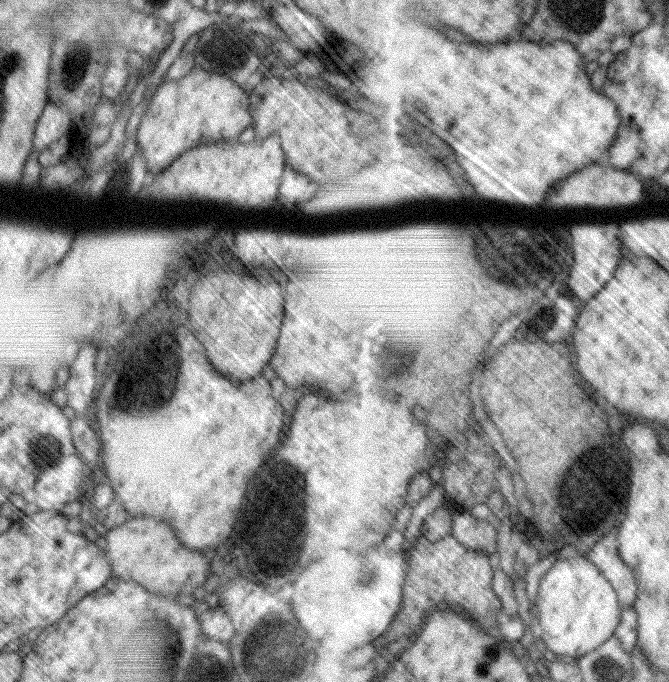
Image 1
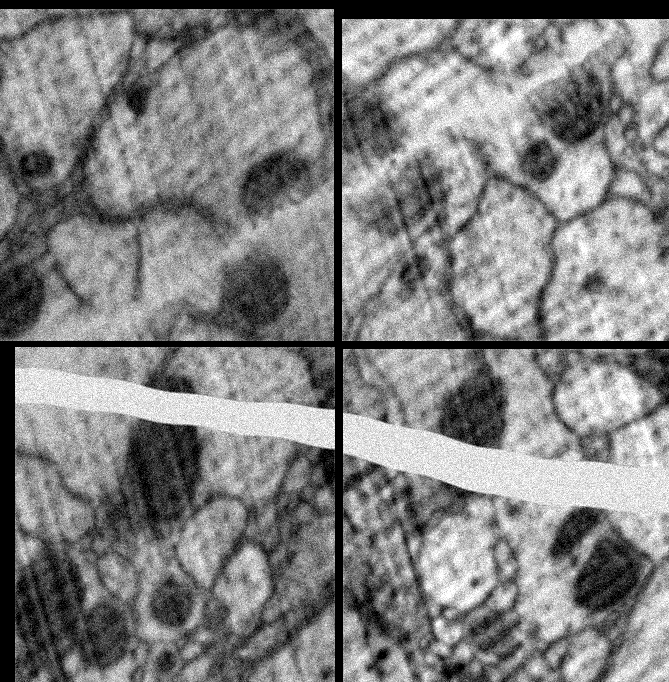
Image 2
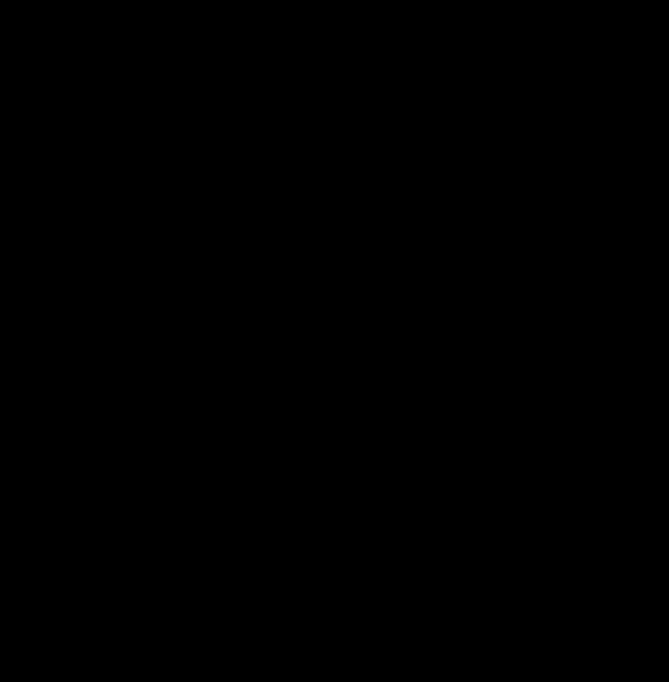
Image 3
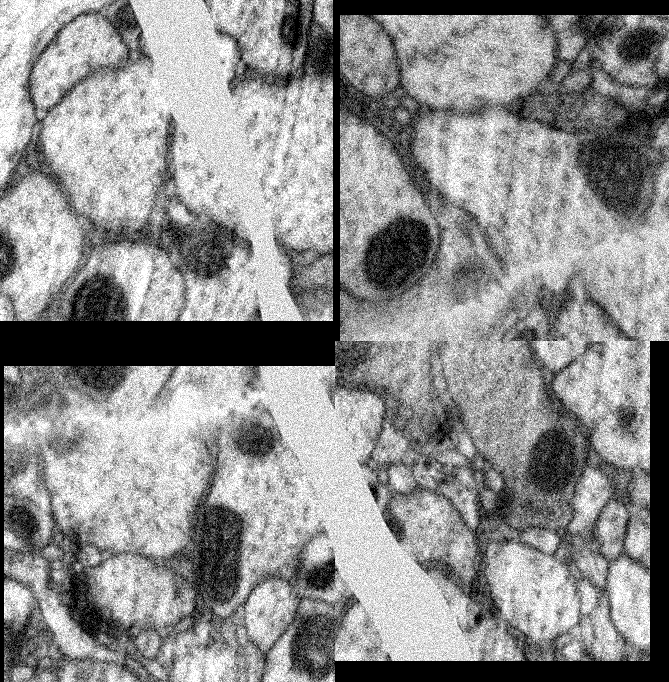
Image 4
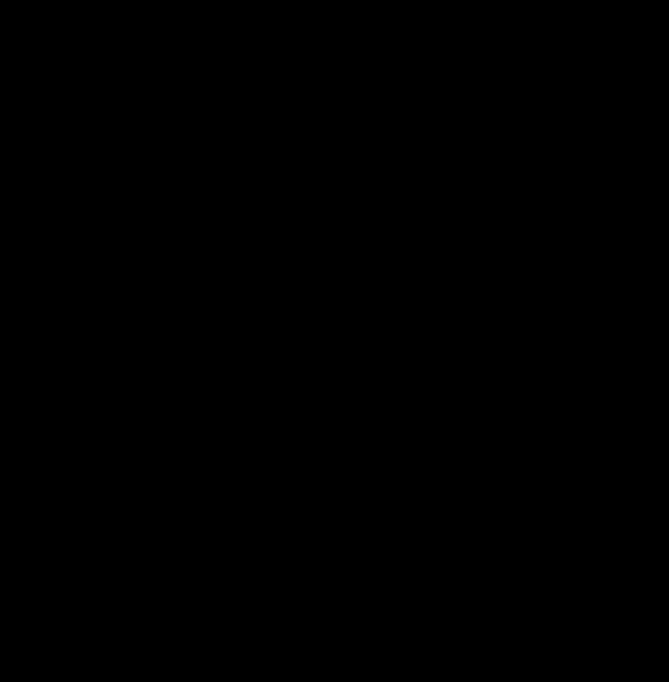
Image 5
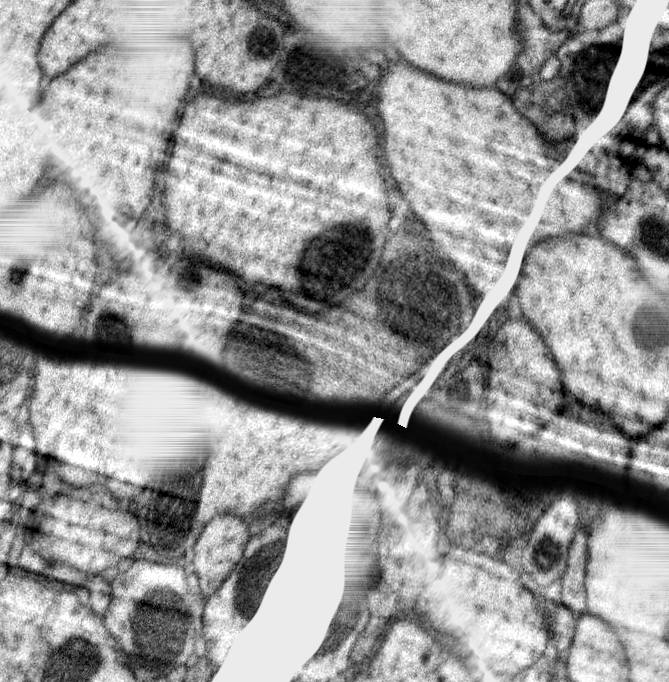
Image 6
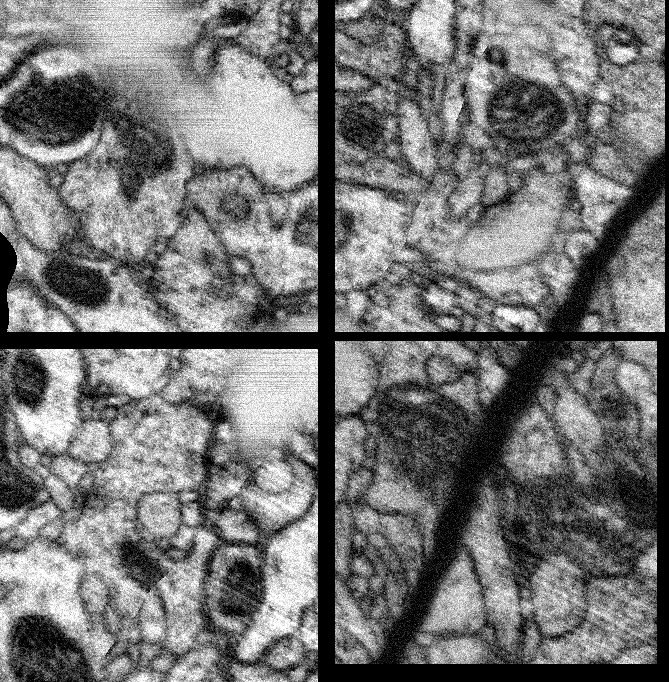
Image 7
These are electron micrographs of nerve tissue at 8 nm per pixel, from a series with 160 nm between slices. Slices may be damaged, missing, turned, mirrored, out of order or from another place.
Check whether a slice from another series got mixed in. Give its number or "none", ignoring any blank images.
7

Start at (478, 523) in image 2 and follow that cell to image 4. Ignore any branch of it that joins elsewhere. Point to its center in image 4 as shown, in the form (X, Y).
(534, 594)

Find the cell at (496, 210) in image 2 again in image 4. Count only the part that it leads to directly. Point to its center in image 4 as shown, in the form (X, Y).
(618, 389)

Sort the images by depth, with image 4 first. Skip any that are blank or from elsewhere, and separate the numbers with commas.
4, 6, 1, 2

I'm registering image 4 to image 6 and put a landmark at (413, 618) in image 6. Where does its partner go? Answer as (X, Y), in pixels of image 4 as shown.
(440, 576)

